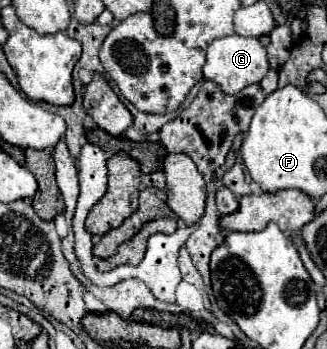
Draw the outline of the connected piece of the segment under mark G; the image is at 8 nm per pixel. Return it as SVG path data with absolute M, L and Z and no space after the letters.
M229 35L215 39L207 49L207 63L203 65L203 79L215 81L223 93L237 95L247 85L257 85L269 71L267 51L255 37Z

